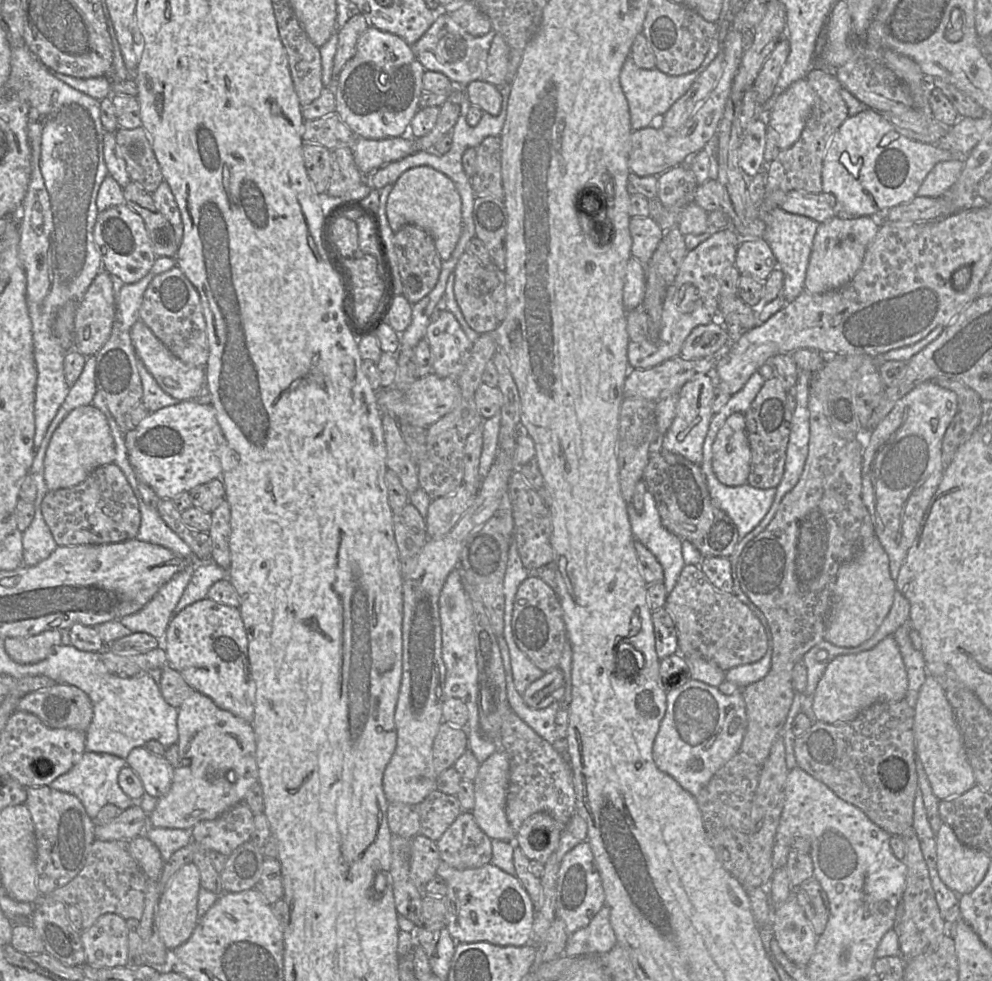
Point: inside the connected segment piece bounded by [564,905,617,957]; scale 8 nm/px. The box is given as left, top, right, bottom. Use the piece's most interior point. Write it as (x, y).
(597, 938)

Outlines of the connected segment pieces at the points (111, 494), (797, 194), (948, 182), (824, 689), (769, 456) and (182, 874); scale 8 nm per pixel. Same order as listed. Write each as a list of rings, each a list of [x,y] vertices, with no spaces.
[[[114,462],[98,467],[76,486],[49,491],[41,511],[58,546],[124,542],[136,537],[141,523],[137,498]]]
[[[790,191],[780,207],[789,213],[806,216],[818,223],[826,222],[839,215],[833,199],[823,192]]]
[[[949,160],[937,163],[928,173],[916,196],[939,197],[946,194],[958,180],[964,162]]]
[[[890,635],[871,650],[839,655],[827,665],[813,694],[815,719],[829,724],[850,722],[875,703],[904,699],[907,687],[905,664],[894,636]]]
[[[778,377],[765,380],[761,390],[744,413],[751,464],[747,483],[754,488],[776,488],[782,480],[793,412],[786,401],[787,390]]]
[[[193,863],[182,866],[168,881],[158,901],[157,925],[161,940],[168,950],[184,944],[198,924],[198,895],[201,888],[200,872]]]

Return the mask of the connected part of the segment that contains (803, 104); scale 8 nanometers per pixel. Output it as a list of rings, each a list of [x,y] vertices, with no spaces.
[[[806,79],[787,88],[764,117],[778,133],[780,150],[792,146],[800,137],[814,102],[814,91]]]

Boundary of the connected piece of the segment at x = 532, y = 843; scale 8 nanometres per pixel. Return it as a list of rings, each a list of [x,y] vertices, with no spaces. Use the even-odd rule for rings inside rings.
[[[536,812],[520,826],[515,846],[521,848],[529,860],[544,864],[556,852],[565,827],[548,813]]]

